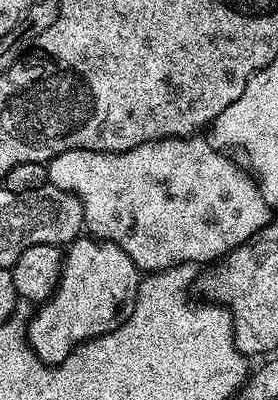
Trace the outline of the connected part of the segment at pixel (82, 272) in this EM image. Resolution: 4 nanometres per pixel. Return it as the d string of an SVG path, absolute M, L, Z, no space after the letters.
M91 236L77 238L67 247L64 255L64 273L60 276L56 291L49 301L37 309L40 311L32 318L32 322L36 326L48 325L49 349L47 352L42 349L40 343L35 341L31 343L36 357L41 360L46 359L49 365L56 365L59 362L64 362L66 356L74 353L83 342L88 342L92 338L101 338L104 334L117 330L132 315L141 277L141 270L130 260L130 256L126 256L126 252L122 252L122 248L118 248L118 244L97 240Z

